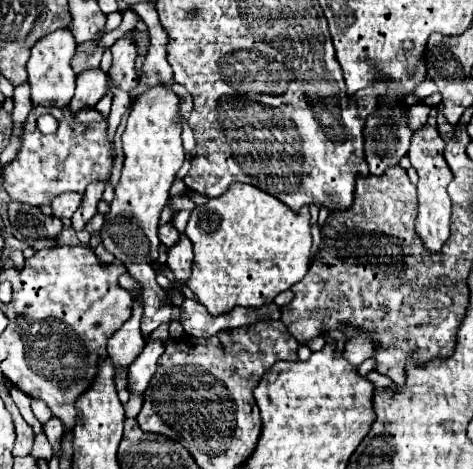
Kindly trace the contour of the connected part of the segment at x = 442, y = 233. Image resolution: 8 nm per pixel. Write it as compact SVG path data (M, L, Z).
M432 107L428 123L418 129L412 137L412 145L410 145L410 163L416 169L420 181L418 181L418 217L416 217L416 233L424 243L424 249L428 253L438 253L442 249L442 245L446 243L448 235L450 235L450 197L446 193L448 183L452 181L452 171L448 167L448 163L444 161L444 141L436 129L436 113L438 109Z

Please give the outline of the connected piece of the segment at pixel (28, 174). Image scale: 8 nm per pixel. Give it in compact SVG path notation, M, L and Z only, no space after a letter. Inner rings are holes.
M32 109L32 113L28 115L26 127L24 127L24 145L16 157L16 161L12 161L10 165L4 167L4 189L6 193L14 199L14 201L24 201L28 205L50 205L52 199L60 193L66 191L76 191L76 193L84 193L84 189L94 183L94 181L102 181L108 177L110 169L112 169L112 155L110 155L110 141L106 137L106 121L104 117L96 111L96 109L86 109L80 111L78 117L72 117L70 109ZM50 113L52 117L56 117L58 121L58 129L52 135L44 135L40 133L36 121L40 115Z

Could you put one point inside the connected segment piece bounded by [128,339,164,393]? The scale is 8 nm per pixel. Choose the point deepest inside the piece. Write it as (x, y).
(139, 375)

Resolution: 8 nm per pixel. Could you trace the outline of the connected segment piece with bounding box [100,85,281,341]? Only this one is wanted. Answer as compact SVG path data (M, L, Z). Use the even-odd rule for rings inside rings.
M156 85L156 87L150 87L148 93L144 93L140 99L136 99L130 107L130 117L128 117L128 125L126 125L126 131L122 133L122 143L124 143L124 153L126 153L126 159L124 159L124 169L122 169L122 177L116 185L116 195L114 195L114 201L110 205L110 211L106 215L106 221L102 225L102 243L106 247L108 253L112 253L120 263L124 263L124 267L128 269L128 275L134 277L138 283L140 283L140 299L144 303L144 315L142 315L142 337L148 341L150 333L160 325L160 323L166 323L166 321L178 321L182 319L184 323L184 333L188 337L200 337L200 339L210 339L212 335L216 335L218 331L223 331L228 328L238 328L244 325L250 325L257 322L259 316L264 318L266 315L272 320L278 320L281 317L279 308L276 308L272 313L268 313L262 308L244 308L235 307L232 311L212 317L204 305L192 301L192 299L186 299L186 309L168 309L168 299L164 295L164 289L156 283L156 269L154 269L154 263L158 261L158 247L160 247L160 239L158 239L158 223L160 223L160 215L162 215L162 209L166 207L168 199L170 199L170 187L176 179L176 173L178 169L182 167L184 163L184 147L182 147L182 139L180 139L180 125L174 121L178 117L178 97L168 89L168 85Z

